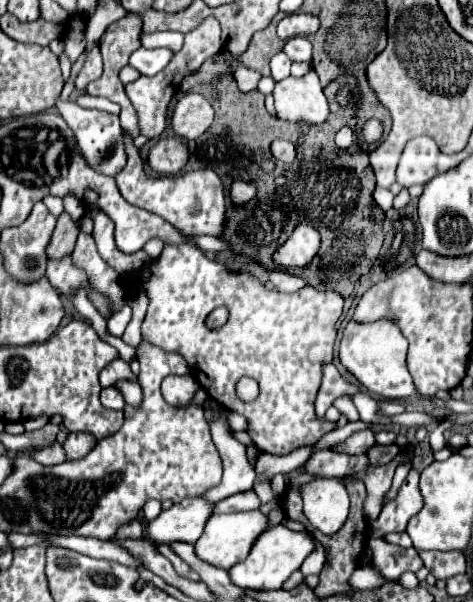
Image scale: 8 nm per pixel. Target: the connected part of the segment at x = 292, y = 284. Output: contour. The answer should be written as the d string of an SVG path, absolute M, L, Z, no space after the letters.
M262 264L262 268L270 272L270 282L272 282L280 292L296 292L296 290L300 290L300 288L306 286L306 280L300 278L300 276L292 276L292 274L288 274L288 272L278 270L278 268L270 270L270 268L264 266L264 264Z

